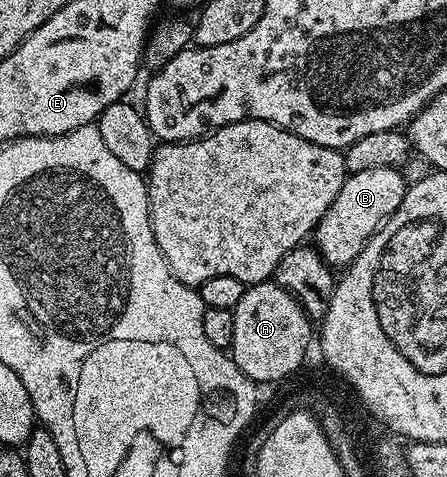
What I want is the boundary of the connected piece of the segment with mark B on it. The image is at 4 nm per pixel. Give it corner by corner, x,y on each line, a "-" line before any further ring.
400,167
348,173
339,194
335,194
335,202
327,206
327,214
323,214
311,233
312,243
320,252
322,260
337,270
349,265
361,253
363,246
367,246
377,229
387,222
387,218
399,210
406,187
406,173

